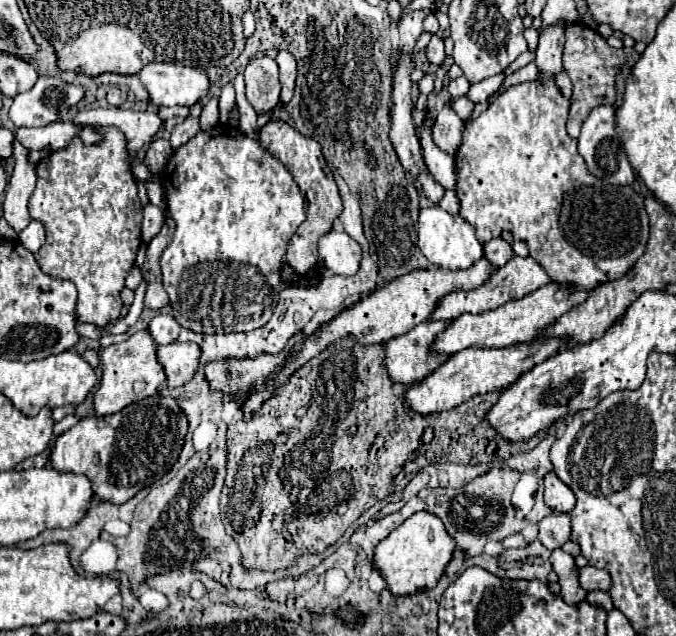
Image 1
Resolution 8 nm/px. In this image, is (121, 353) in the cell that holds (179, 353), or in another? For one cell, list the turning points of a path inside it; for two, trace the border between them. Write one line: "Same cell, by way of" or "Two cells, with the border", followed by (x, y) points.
Two cells, with the border (158, 345), (157, 356), (160, 360), (161, 366), (163, 366), (164, 368), (165, 374), (167, 375), (167, 381), (165, 383), (165, 386)

